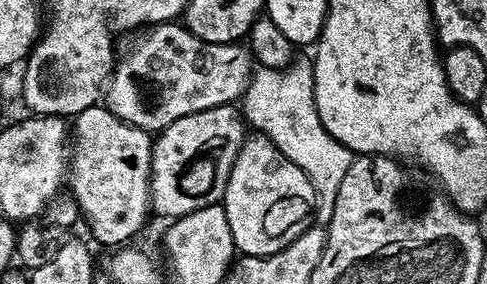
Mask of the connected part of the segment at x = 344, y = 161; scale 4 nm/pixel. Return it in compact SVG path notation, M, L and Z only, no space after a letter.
M298 56L279 70L258 66L241 96L240 113L257 133L268 136L268 140L272 140L272 144L308 176L314 189L315 219L322 224L330 222L332 208L336 208L336 192L340 192L340 183L356 155L344 148L344 144L332 140L324 124L320 124L320 112L316 112L314 99L313 61Z

